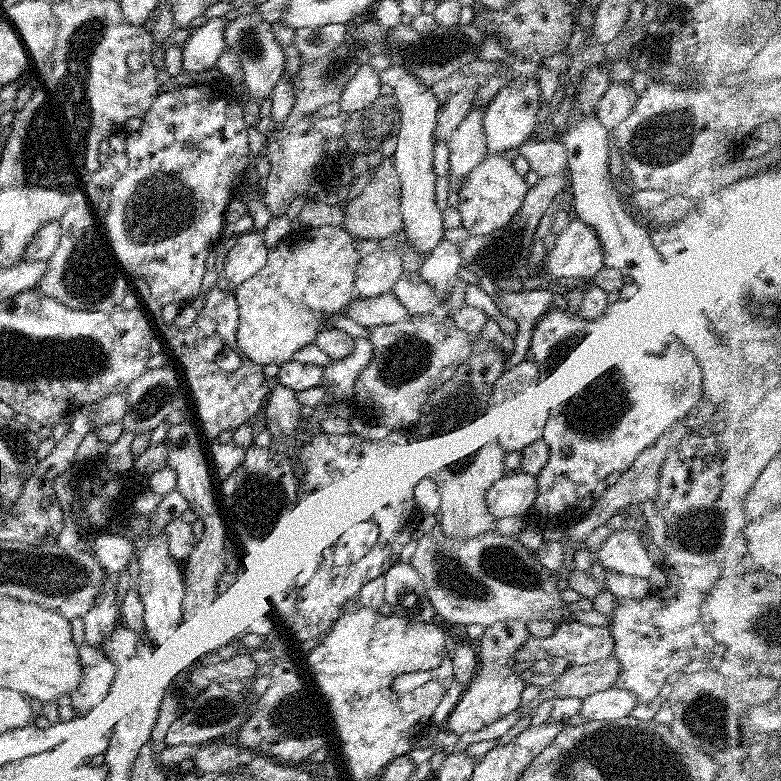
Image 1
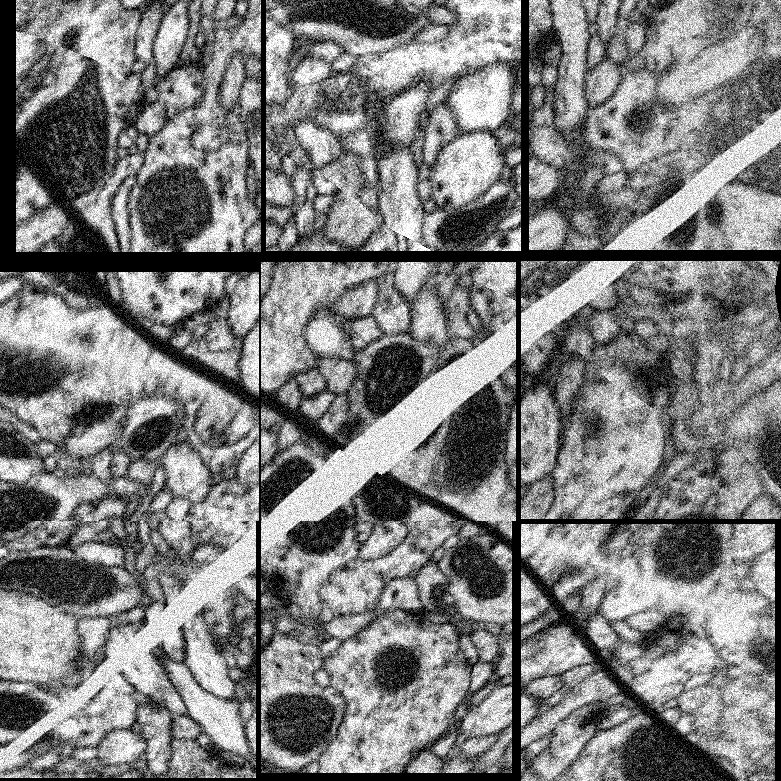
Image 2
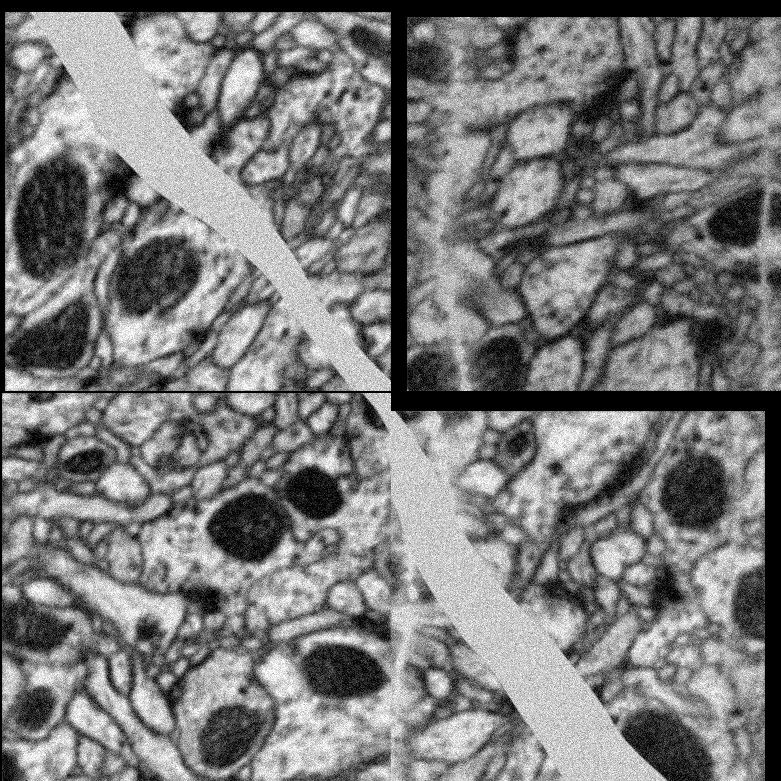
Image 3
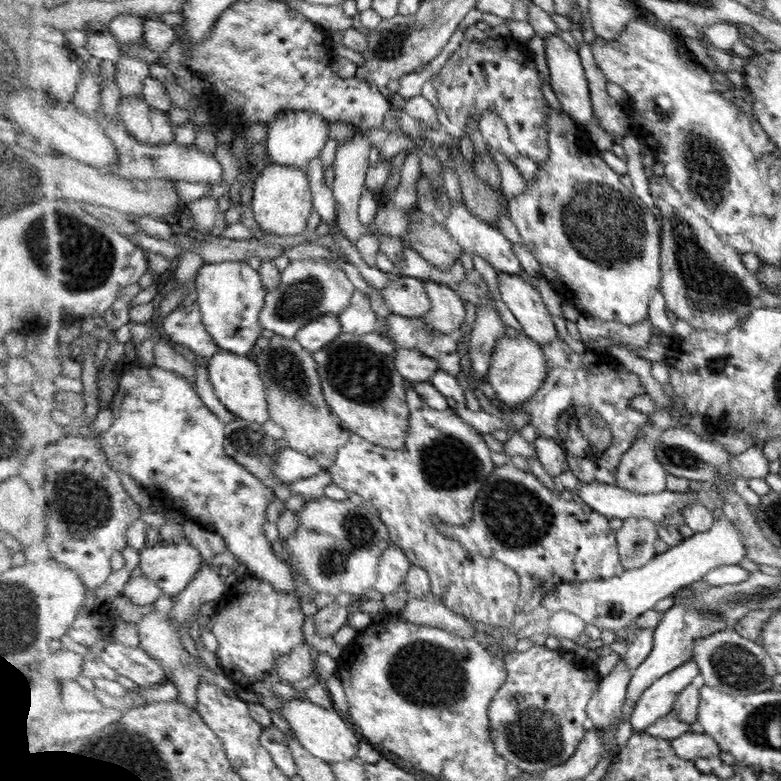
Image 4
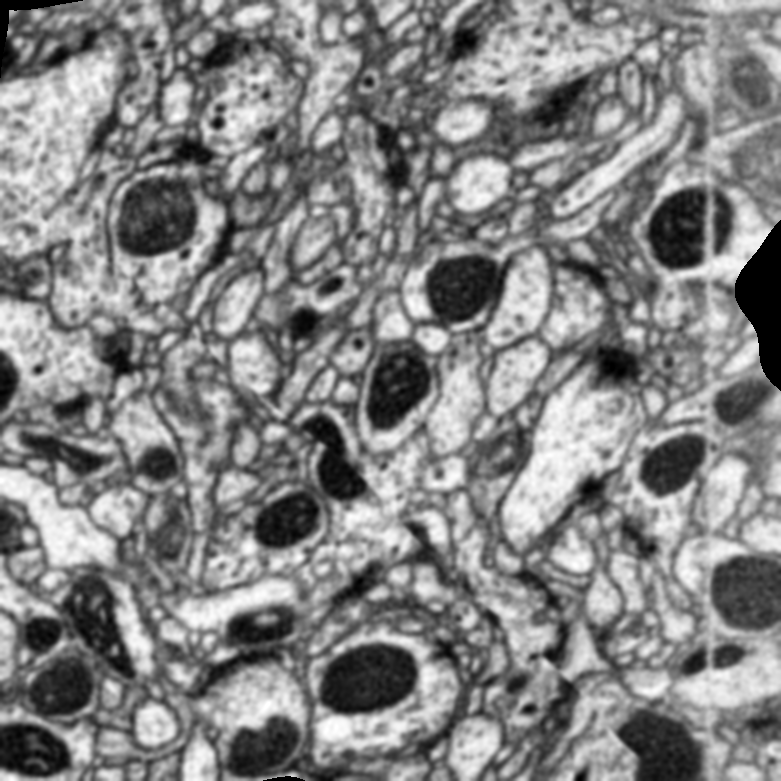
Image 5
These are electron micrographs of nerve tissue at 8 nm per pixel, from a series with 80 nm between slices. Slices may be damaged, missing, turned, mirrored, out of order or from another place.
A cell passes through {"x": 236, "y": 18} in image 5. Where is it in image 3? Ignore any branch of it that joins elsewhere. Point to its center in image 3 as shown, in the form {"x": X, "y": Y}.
{"x": 311, "y": 32}

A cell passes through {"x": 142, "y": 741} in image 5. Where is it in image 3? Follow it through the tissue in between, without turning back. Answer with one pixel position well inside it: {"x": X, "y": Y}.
{"x": 83, "y": 713}

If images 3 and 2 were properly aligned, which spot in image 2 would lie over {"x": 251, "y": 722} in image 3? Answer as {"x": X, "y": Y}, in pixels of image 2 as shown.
{"x": 318, "y": 717}

